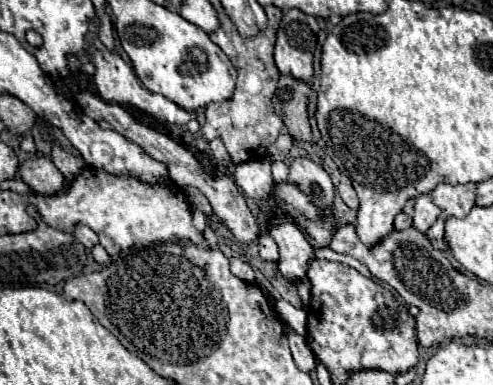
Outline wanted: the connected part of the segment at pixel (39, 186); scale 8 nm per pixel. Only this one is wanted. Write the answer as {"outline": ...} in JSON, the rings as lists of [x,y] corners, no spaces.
{"outline":[[[48,157],[26,159],[20,165],[20,177],[24,183],[28,183],[34,189],[34,193],[40,195],[54,195],[64,185],[62,173]]]}

